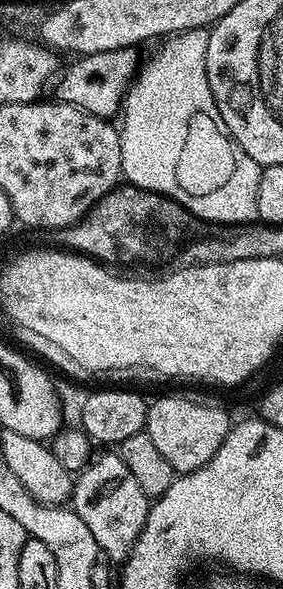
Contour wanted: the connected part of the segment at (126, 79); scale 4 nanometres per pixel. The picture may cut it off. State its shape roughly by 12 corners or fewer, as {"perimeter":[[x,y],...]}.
{"perimeter":[[138,47],[84,55],[56,79],[57,102],[121,112]]}

